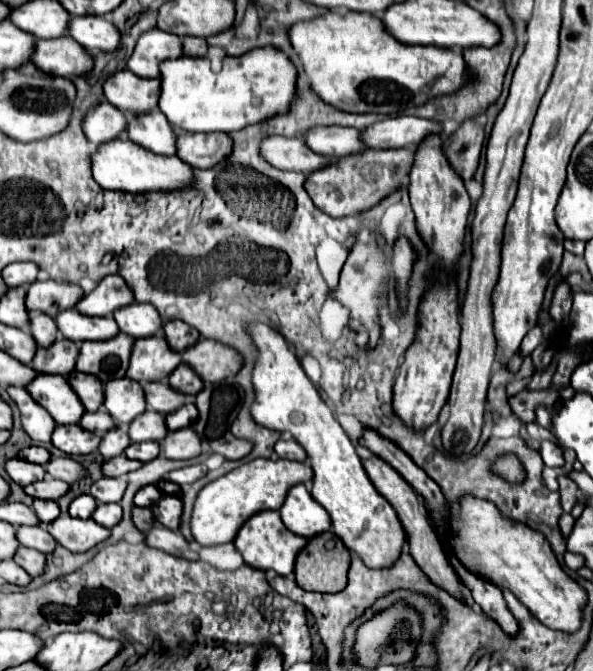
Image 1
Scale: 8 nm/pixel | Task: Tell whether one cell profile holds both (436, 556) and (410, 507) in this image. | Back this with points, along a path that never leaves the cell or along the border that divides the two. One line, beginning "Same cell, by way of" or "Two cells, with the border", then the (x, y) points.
Same cell, by way of (417, 533)

